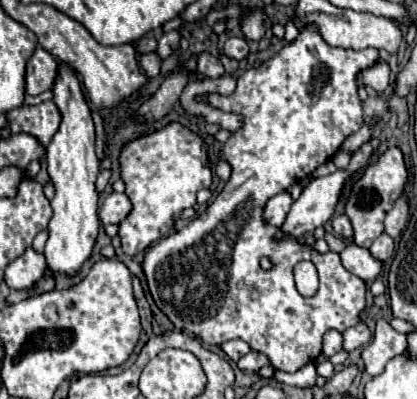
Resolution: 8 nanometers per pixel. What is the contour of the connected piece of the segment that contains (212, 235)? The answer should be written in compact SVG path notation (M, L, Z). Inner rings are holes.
M309 24L309 26L305 26L305 28L299 32L299 36L297 36L291 44L287 44L283 50L279 50L273 58L265 60L259 68L251 68L251 70L243 72L243 74L237 78L237 88L235 88L235 94L233 94L233 96L221 98L219 94L211 94L211 96L207 96L207 98L201 98L201 100L211 102L211 104L217 106L217 108L223 108L223 110L237 110L239 114L245 116L245 124L243 124L241 130L237 130L237 132L225 142L225 160L231 164L233 174L231 174L229 182L225 184L225 188L221 190L221 194L207 206L207 210L205 210L201 216L197 216L195 220L191 220L183 230L179 230L179 232L167 236L167 238L161 240L159 244L155 244L155 246L145 254L145 258L143 258L143 272L145 272L145 276L147 276L149 292L151 292L153 300L155 300L155 304L169 316L169 320L171 320L177 328L181 328L183 332L195 334L197 338L203 340L203 344L217 344L217 346L219 346L219 344L223 344L225 340L241 338L241 340L245 340L245 342L251 346L251 350L265 354L275 370L297 372L301 366L313 362L313 360L321 354L323 334L325 334L327 330L345 332L347 328L357 326L357 324L361 322L361 312L365 310L365 304L367 304L367 300L365 300L365 294L367 294L365 282L363 282L361 278L357 278L355 274L351 274L349 270L345 270L345 266L341 264L341 258L339 258L337 252L331 252L331 250L329 250L327 254L321 254L321 252L317 252L313 246L301 244L301 242L299 242L297 238L293 238L291 234L285 234L281 228L267 224L267 222L263 220L263 208L265 208L265 204L267 204L267 200L269 200L271 196L289 190L295 182L307 178L317 166L329 162L329 160L335 156L337 148L341 148L343 140L345 140L347 136L351 136L353 132L357 132L357 130L363 126L365 120L363 120L361 100L359 100L359 96L357 96L357 74L359 74L361 70L373 66L377 60L379 60L379 52L377 52L375 48L367 48L367 50L343 50L343 48L333 48L333 46L329 46L329 44L317 34L317 28ZM261 256L267 256L267 258L271 260L271 268L269 268L269 270L263 270L263 268L259 266L259 258L261 258ZM301 260L311 260L311 262L315 262L317 272L319 272L319 290L317 290L317 294L315 294L313 298L301 296L301 294L297 292L297 288L295 288L295 282L293 282L293 266L295 266L297 262L301 262Z

